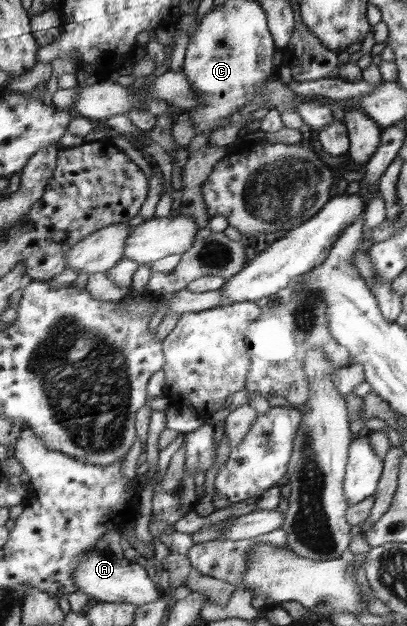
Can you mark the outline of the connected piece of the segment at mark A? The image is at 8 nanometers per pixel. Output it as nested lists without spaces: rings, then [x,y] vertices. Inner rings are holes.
[[[116,529],[107,533],[94,550],[84,556],[84,560],[74,570],[74,583],[80,592],[89,595],[93,601],[131,603],[136,607],[155,602],[160,597],[159,590],[153,588],[155,582],[147,576],[139,563],[127,564],[129,560],[125,560],[123,548],[119,544],[119,531]]]

